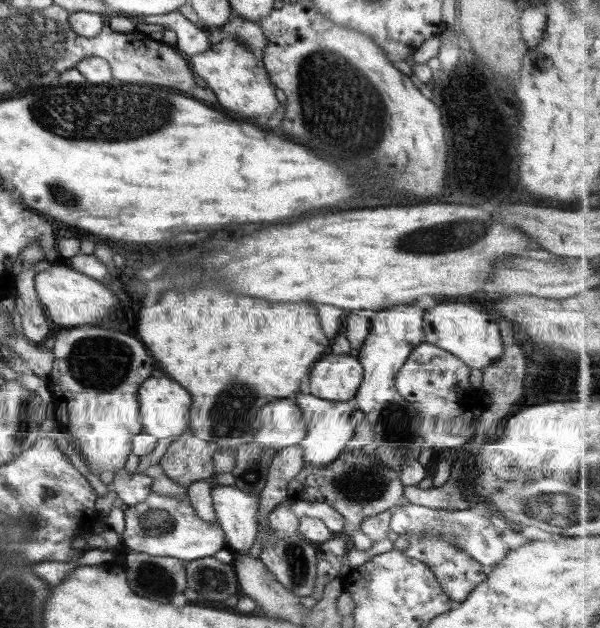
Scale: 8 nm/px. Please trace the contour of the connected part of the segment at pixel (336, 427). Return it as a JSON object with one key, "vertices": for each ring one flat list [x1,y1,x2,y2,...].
{"vertices":[[299,392,295,402,301,407,302,416,307,424,305,439,299,444,303,450,303,458,306,464,311,464,315,468,321,468,331,464,345,451,345,445,355,434,355,425,351,425,351,414,358,409,355,400,337,402,326,401,311,393]]}

